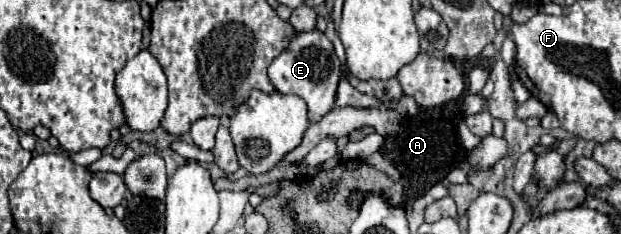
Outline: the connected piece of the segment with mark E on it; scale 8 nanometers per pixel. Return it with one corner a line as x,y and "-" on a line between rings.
317,29
297,33
287,45
287,49
279,57
275,57
275,61
269,65
269,79
273,87
279,93
299,95
307,103
307,117
311,123
317,123
335,105
339,73
341,73
341,61
335,55
333,43

